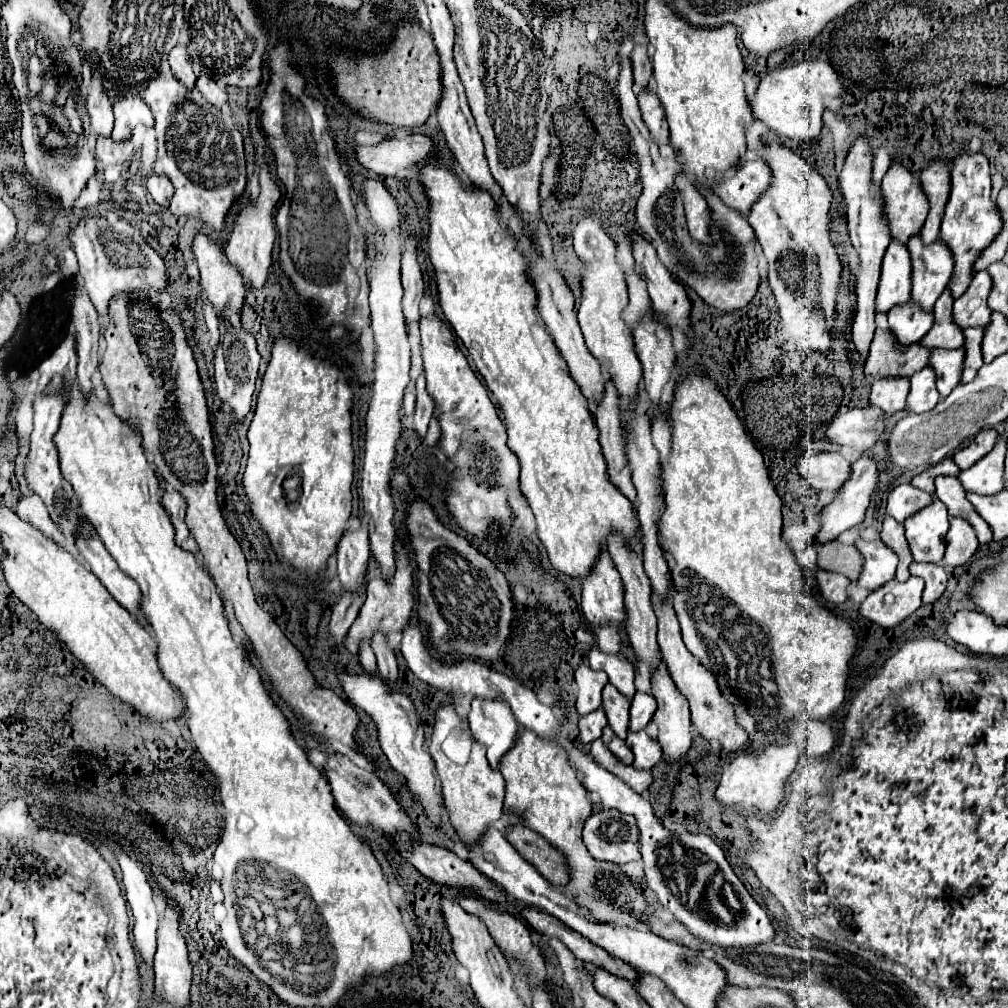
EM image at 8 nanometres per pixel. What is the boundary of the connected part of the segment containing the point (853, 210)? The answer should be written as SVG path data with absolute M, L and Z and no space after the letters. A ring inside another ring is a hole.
M866 136L856 138L856 142L852 144L842 164L840 190L848 204L846 216L848 216L850 242L860 254L860 266L862 266L862 272L856 276L856 314L854 314L854 324L852 324L852 340L856 344L856 350L862 354L862 358L866 358L870 338L874 336L874 330L876 330L874 312L876 312L876 290L878 290L878 280L880 280L880 262L886 252L886 244L890 244L890 228L886 222L888 218L882 210L884 196L872 178L872 148Z

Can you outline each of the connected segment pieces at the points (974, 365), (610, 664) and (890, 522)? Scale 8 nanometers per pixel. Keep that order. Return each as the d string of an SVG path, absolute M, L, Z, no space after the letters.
M974 326L974 328L966 328L966 366L962 372L962 382L970 382L978 376L980 366L984 364L982 360L982 338L984 338L984 328Z
M596 646L590 648L588 652L588 664L592 670L604 670L610 678L610 684L616 686L626 698L632 698L636 688L634 688L634 666L616 656L616 654L604 654Z
M886 516L880 536L882 536L882 542L886 542L900 558L900 564L898 564L898 570L896 570L896 580L906 582L910 578L908 566L912 562L912 554L910 554L908 542L906 542L906 536L904 536L904 526L900 522L896 522L894 518Z

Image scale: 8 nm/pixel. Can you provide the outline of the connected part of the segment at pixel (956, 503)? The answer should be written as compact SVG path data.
M938 476L936 478L936 496L948 506L950 516L960 516L972 524L978 534L980 544L992 542L992 530L982 520L982 516L974 510L974 506L966 500L966 490L962 488L960 480L954 476Z

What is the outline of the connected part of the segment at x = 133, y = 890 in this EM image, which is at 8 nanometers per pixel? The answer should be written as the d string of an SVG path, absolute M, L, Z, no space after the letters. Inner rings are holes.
M126 854L118 856L122 868L122 882L126 888L126 900L134 916L134 942L142 956L142 964L152 970L156 954L156 930L158 930L158 910L152 900L152 888L146 880L142 868Z

